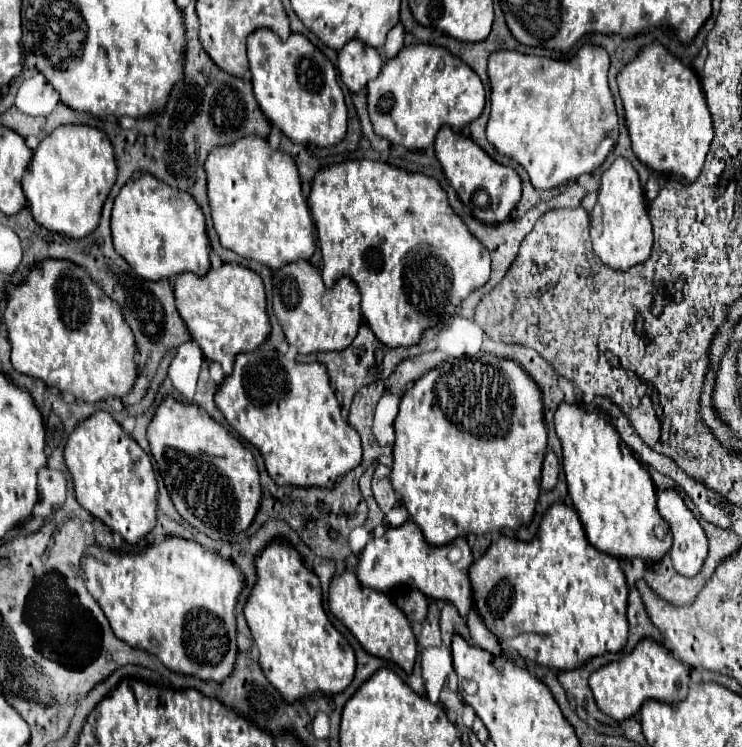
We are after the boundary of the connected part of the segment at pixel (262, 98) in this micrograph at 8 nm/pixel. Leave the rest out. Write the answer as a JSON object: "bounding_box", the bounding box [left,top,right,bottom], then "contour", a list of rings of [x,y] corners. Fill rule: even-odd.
{"bounding_box":[248,28,348,146],"contour":[[[260,28],[248,36],[248,60],[254,96],[264,116],[294,144],[334,146],[346,134],[348,110],[336,70],[328,58],[302,34],[282,42],[272,30]]]}

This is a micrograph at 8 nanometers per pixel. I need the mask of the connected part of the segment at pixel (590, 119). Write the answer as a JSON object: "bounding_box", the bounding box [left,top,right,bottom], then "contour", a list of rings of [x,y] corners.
{"bounding_box":[488,44,618,188],"contour":[[[586,44],[569,61],[550,60],[542,56],[526,56],[520,52],[494,52],[488,60],[488,76],[492,84],[488,142],[504,156],[514,158],[530,176],[534,188],[554,188],[572,182],[582,174],[590,174],[606,160],[618,136],[618,116],[614,98],[608,88],[608,54],[602,46]]]}

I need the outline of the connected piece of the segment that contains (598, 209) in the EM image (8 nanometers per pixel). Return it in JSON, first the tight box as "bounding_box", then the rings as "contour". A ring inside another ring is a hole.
{"bounding_box":[590,158,652,270],"contour":[[[616,158],[602,176],[598,202],[590,212],[590,238],[596,256],[614,270],[630,270],[646,262],[652,252],[652,224],[644,202],[644,190],[636,170],[626,158]]]}

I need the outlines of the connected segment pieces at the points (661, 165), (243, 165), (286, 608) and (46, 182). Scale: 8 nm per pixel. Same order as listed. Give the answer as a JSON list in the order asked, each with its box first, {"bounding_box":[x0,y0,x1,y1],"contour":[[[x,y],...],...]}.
[{"bounding_box":[616,42,714,184],"contour":[[[652,42],[622,68],[616,82],[626,112],[632,150],[638,160],[654,172],[674,176],[680,184],[692,184],[704,166],[714,138],[712,116],[696,72],[684,66],[662,44]]]},{"bounding_box":[206,136,316,270],"contour":[[[246,136],[230,146],[214,148],[206,158],[206,176],[208,176],[208,200],[212,208],[212,220],[220,236],[220,244],[244,258],[252,258],[272,270],[282,268],[294,260],[310,260],[316,242],[314,226],[308,214],[306,200],[302,196],[302,184],[298,178],[298,168],[294,160],[268,146],[268,140],[258,136]]]},{"bounding_box":[244,540,356,702],"contour":[[[280,540],[264,548],[262,556],[256,558],[256,570],[258,582],[244,606],[244,616],[260,650],[264,676],[290,702],[316,692],[342,692],[354,678],[356,656],[322,608],[322,590],[316,574],[304,566],[290,544]]]},{"bounding_box":[22,126,116,238],"contour":[[[60,126],[46,136],[34,152],[34,158],[22,178],[34,220],[70,238],[86,238],[98,226],[104,200],[116,182],[116,160],[110,138],[90,126]]]}]

